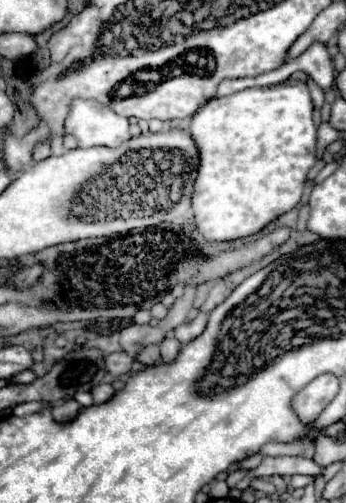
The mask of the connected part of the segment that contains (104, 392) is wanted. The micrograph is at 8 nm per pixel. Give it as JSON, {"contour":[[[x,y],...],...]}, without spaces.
{"contour":[[[98,385],[90,393],[96,403],[104,403],[106,399],[110,399],[110,395],[114,395],[114,387],[112,385]]]}

